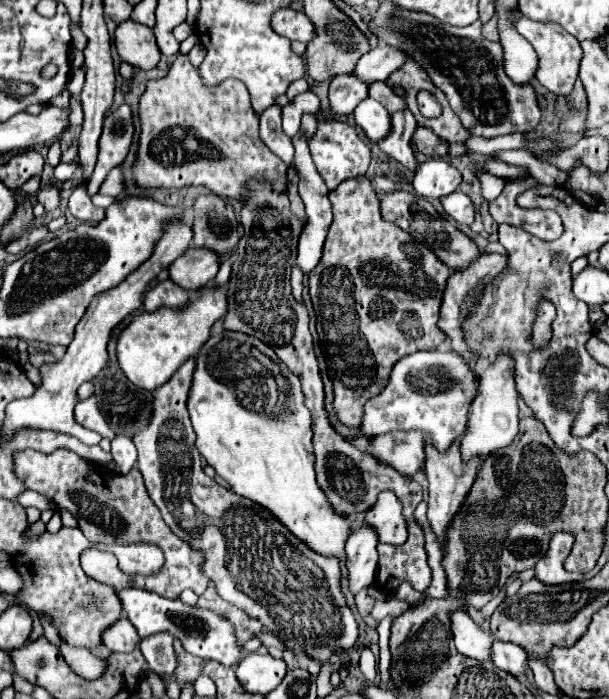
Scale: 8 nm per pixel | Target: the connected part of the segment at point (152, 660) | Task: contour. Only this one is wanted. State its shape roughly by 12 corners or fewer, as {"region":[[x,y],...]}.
{"region":[[154,634],[140,642],[148,668],[162,678],[176,670],[172,640]]}

